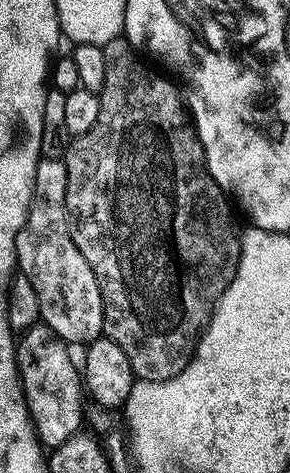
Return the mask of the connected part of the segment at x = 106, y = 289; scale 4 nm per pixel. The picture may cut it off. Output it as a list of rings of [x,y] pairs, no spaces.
[[[120,38],[111,41],[106,49],[107,53],[107,78],[103,83],[103,91],[99,96],[99,121],[95,128],[87,135],[78,137],[77,144],[83,152],[95,156],[99,152],[99,164],[82,164],[83,156],[79,152],[68,151],[65,156],[67,165],[67,222],[66,227],[71,228],[69,238],[74,242],[75,248],[81,250],[85,262],[93,270],[93,274],[99,283],[99,289],[103,295],[105,305],[104,327],[106,339],[117,342],[121,350],[129,358],[131,368],[140,380],[168,380],[185,366],[189,366],[195,347],[199,345],[199,339],[207,331],[207,323],[215,312],[215,305],[223,297],[223,292],[231,285],[231,279],[237,274],[239,255],[243,252],[241,243],[241,228],[235,225],[235,212],[232,201],[227,193],[217,186],[217,182],[209,174],[209,170],[201,163],[200,153],[197,151],[197,132],[187,121],[187,112],[183,109],[183,96],[175,89],[171,80],[150,72],[143,64],[135,61],[132,45],[126,39]]]

